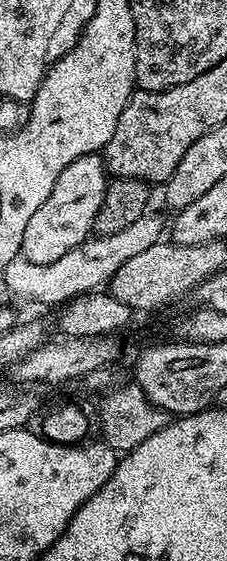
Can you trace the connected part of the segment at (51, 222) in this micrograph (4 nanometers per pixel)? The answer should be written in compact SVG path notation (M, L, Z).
M101 153L72 160L72 164L68 164L68 168L56 176L56 184L52 184L48 200L44 200L44 204L40 204L40 208L36 208L36 213L28 219L28 228L24 228L21 257L32 260L32 264L52 264L52 260L68 256L68 252L87 241L100 212L100 204L104 204L107 181L108 171Z

